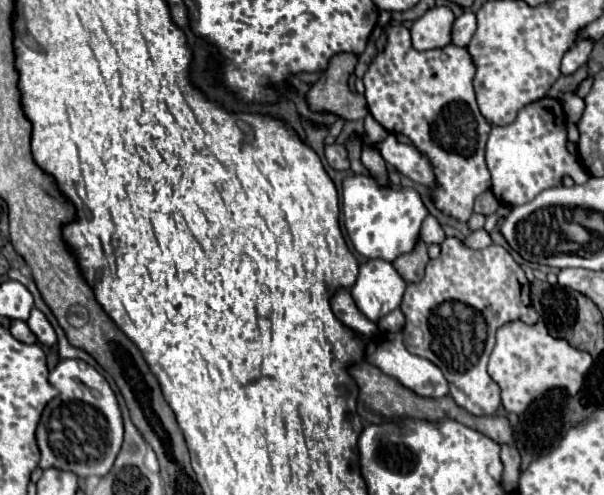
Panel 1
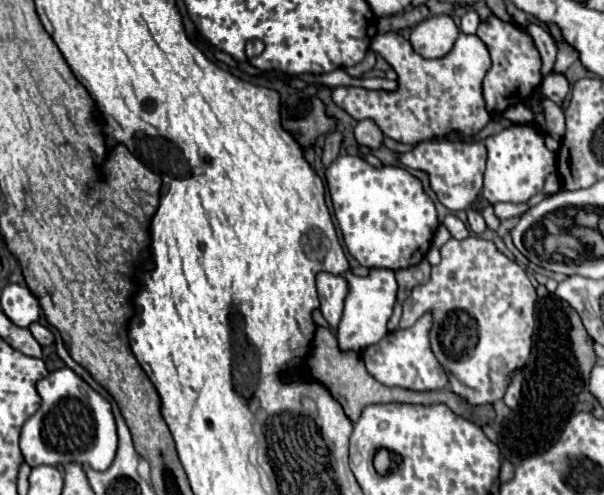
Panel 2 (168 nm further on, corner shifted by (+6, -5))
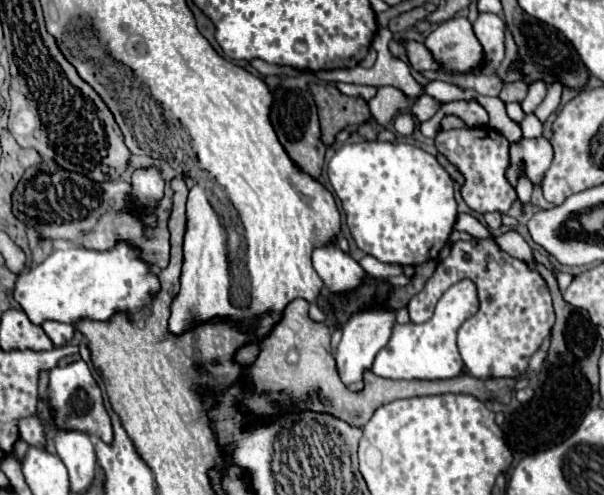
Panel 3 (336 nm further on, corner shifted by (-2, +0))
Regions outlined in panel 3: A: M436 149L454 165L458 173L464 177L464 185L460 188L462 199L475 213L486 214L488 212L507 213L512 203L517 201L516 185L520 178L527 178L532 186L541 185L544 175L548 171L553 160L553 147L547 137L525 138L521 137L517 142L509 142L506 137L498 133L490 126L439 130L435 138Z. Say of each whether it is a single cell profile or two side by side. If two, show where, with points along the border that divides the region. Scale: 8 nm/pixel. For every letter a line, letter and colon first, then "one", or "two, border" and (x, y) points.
A: two, border (510, 142), (504, 177), (515, 187)

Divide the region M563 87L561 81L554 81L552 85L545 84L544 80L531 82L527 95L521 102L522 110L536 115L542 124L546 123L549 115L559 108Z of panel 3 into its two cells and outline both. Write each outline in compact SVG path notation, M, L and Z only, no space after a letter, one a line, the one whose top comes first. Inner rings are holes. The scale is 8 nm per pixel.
M536 80L528 86L528 91L525 99L521 102L521 107L527 114L533 114L533 111L538 108L542 100L546 98L549 85L545 84L544 80Z
M554 81L552 85L549 85L546 98L543 99L542 103L538 105L538 108L533 111L533 114L536 115L536 118L539 119L542 124L546 123L546 119L548 119L551 113L558 110L558 105L560 105L563 93L563 87L561 81Z

